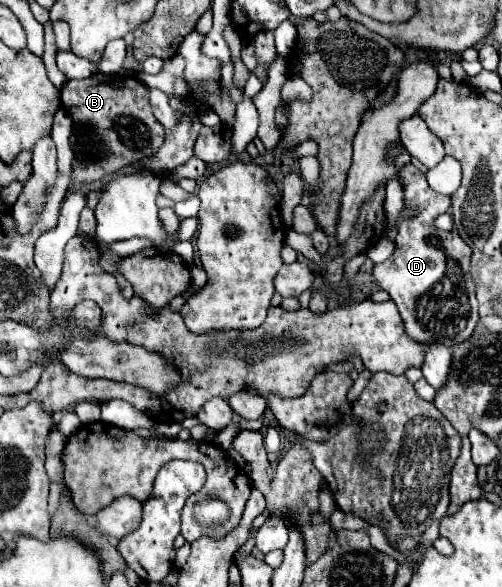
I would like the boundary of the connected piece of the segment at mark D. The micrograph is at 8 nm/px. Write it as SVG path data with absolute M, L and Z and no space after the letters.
M407 164L401 170L401 184L405 190L405 206L413 210L413 216L401 220L395 238L395 252L383 264L373 268L373 278L397 304L409 338L423 344L443 344L451 348L467 342L479 320L479 304L469 272L471 248L463 242L459 232L445 232L433 226L435 216L446 213L451 206L451 198L439 196L431 190L425 174L413 164Z

